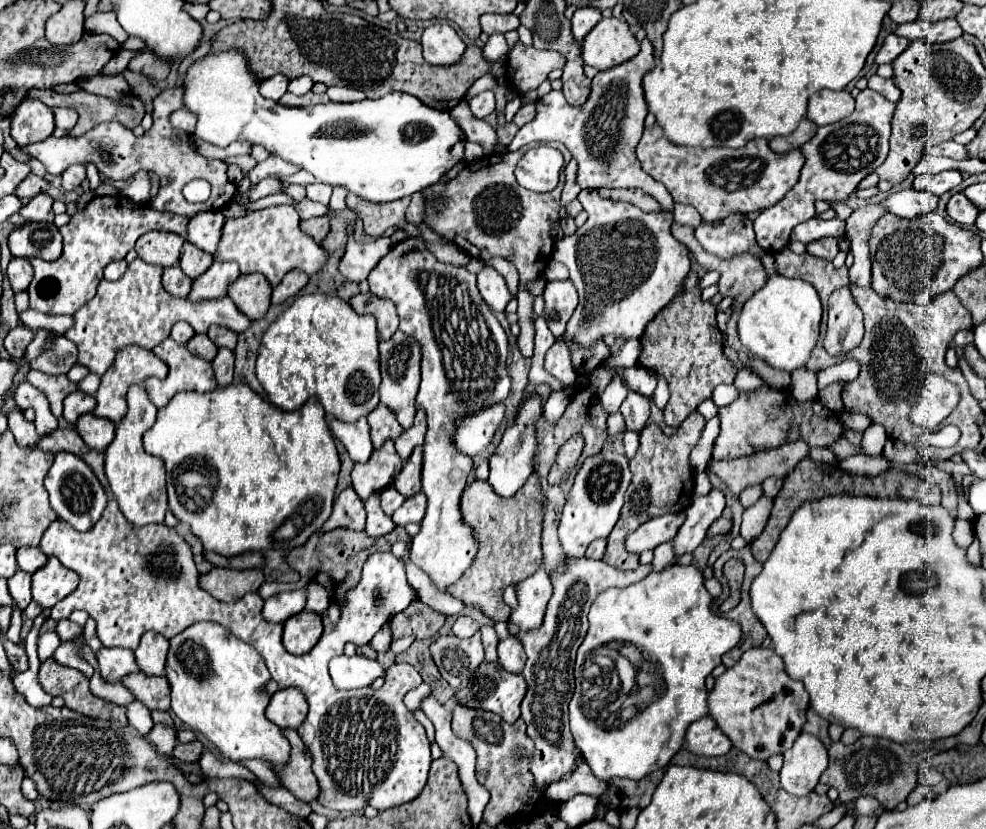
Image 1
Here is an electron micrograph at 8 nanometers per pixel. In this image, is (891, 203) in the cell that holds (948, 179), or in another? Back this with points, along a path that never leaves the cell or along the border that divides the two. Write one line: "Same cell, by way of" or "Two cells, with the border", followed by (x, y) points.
Two cells, with the border (913, 186), (916, 189), (934, 193), (934, 195), (937, 195), (939, 197)

